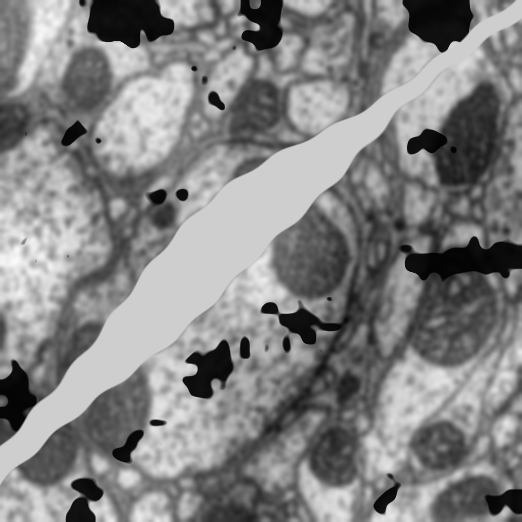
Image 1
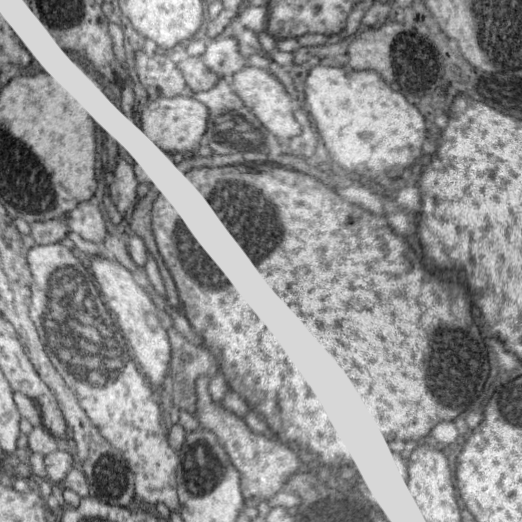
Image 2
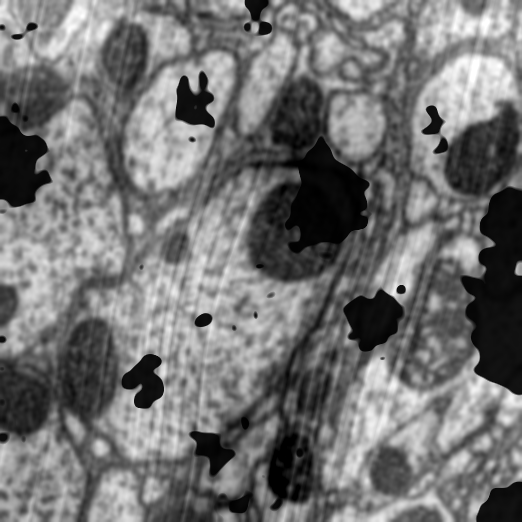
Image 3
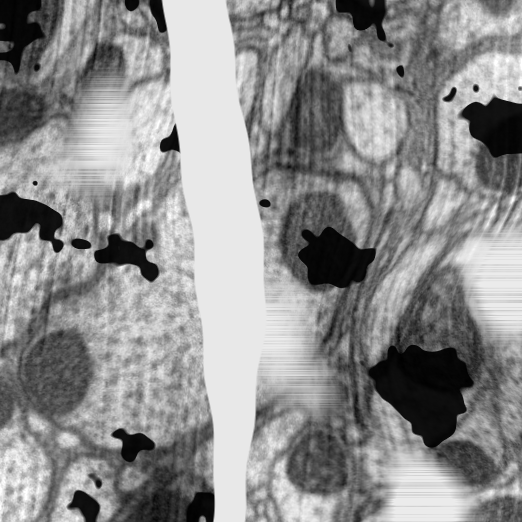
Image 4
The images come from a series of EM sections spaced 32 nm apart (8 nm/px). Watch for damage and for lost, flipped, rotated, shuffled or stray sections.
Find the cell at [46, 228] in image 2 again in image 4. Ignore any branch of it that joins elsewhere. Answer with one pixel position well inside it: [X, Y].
[491, 215]

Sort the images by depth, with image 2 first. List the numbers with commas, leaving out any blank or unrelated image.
2, 1, 4, 3

